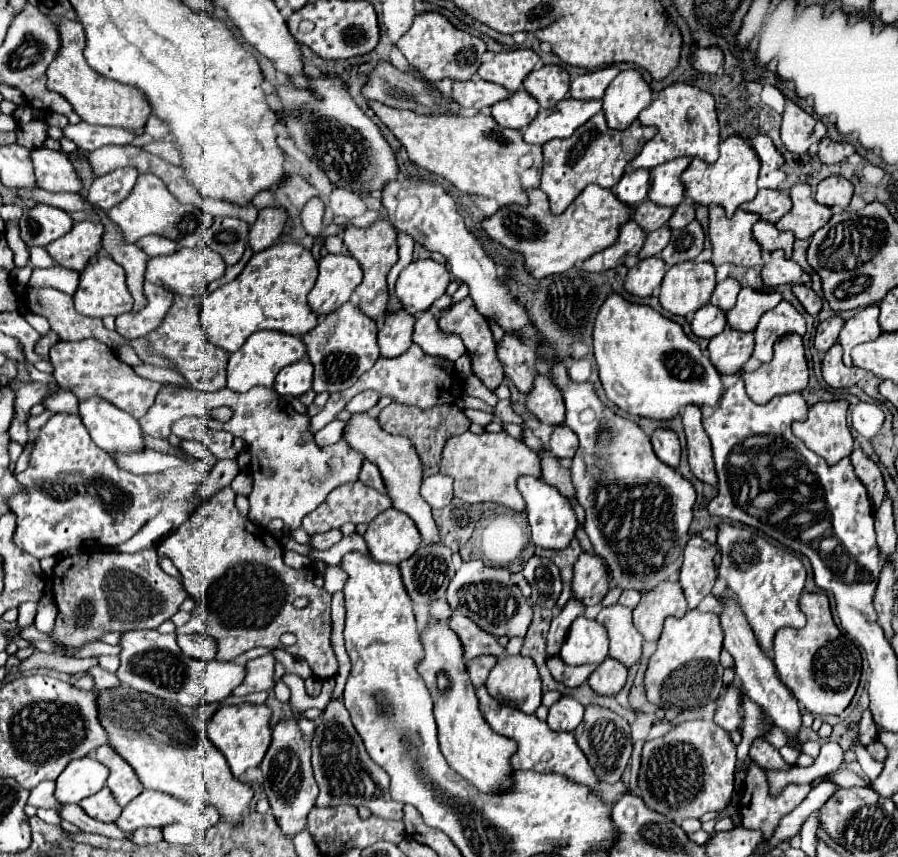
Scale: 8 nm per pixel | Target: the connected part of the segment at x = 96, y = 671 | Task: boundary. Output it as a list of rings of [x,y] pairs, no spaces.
[[[92,667],[88,673],[94,677],[94,683],[96,683],[98,691],[102,691],[102,689],[114,689],[114,687],[122,685],[114,673],[108,673],[108,671],[100,669],[100,667]]]

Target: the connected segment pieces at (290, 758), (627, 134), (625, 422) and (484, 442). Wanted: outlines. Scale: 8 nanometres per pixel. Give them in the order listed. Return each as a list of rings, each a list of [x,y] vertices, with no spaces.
[[[280,719],[272,727],[272,743],[266,751],[266,757],[260,763],[264,773],[264,791],[268,795],[272,813],[286,837],[294,837],[298,831],[306,827],[306,815],[314,807],[318,797],[318,785],[312,775],[310,765],[310,743],[298,729],[296,721]]]
[[[604,113],[594,115],[578,133],[568,139],[554,139],[544,145],[544,167],[542,167],[542,185],[540,189],[550,199],[550,211],[562,213],[586,185],[596,183],[600,187],[614,187],[624,175],[626,165],[642,151],[644,143],[658,133],[654,127],[644,127],[638,121],[630,129],[618,131],[606,125]]]
[[[550,363],[548,367],[552,381],[564,397],[564,423],[580,439],[570,473],[576,499],[586,511],[584,529],[594,553],[606,561],[614,581],[622,589],[648,591],[660,581],[672,579],[682,565],[682,551],[688,541],[696,501],[692,483],[676,471],[680,463],[678,435],[666,427],[658,427],[652,433],[650,445],[650,437],[632,419],[612,413],[596,397],[590,383],[574,383],[564,365]]]
[[[470,431],[450,437],[442,451],[440,473],[454,479],[454,497],[466,503],[494,501],[516,511],[524,511],[524,499],[516,489],[516,479],[520,475],[540,477],[540,459],[522,441],[516,441],[508,433],[482,433],[474,435]]]

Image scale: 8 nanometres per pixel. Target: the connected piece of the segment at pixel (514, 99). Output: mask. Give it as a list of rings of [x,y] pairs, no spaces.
[[[520,89],[518,93],[512,93],[510,97],[498,101],[498,105],[492,105],[492,117],[496,119],[498,125],[510,127],[510,129],[522,129],[534,121],[538,115],[538,101]]]

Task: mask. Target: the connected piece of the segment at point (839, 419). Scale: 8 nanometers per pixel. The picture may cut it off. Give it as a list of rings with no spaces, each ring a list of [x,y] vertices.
[[[846,399],[816,403],[816,405],[812,405],[812,407],[808,409],[808,419],[806,419],[806,421],[792,425],[792,433],[794,433],[800,441],[804,441],[804,445],[806,445],[808,449],[812,449],[812,451],[818,453],[820,457],[824,457],[826,463],[834,465],[834,463],[838,463],[842,457],[848,457],[848,455],[852,453],[852,449],[854,449],[854,439],[852,439],[848,421],[846,421],[848,407],[850,407],[850,403],[848,403]]]

